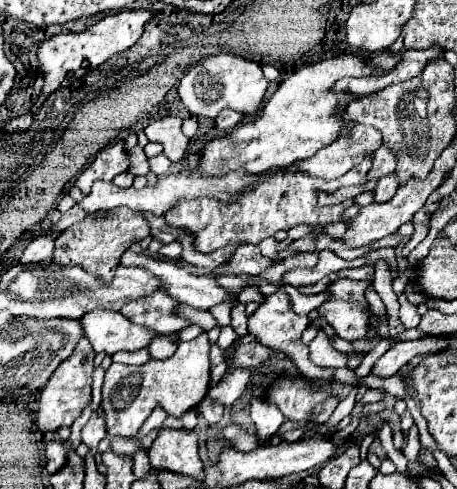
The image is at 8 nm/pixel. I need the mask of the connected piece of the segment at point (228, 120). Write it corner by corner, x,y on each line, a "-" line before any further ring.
222,111
218,117
216,117
216,121
214,121
214,125
216,127
220,127
220,129
234,129
238,123
242,121
242,115
238,115
236,111

